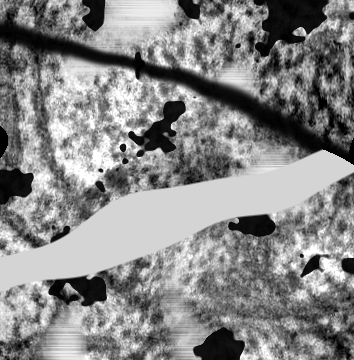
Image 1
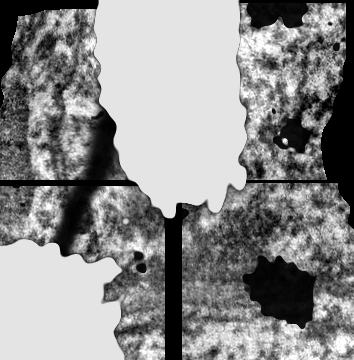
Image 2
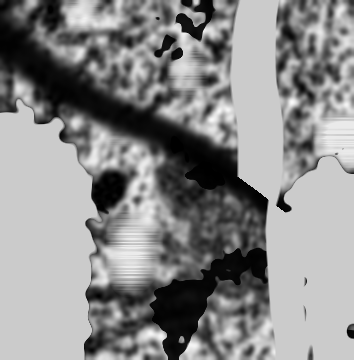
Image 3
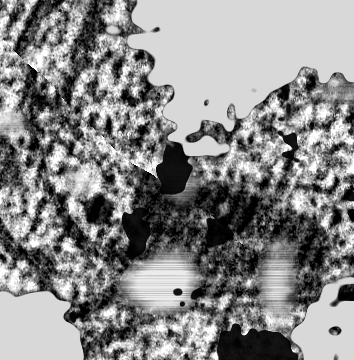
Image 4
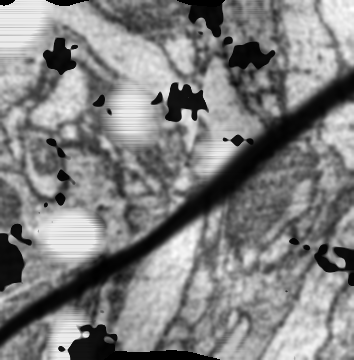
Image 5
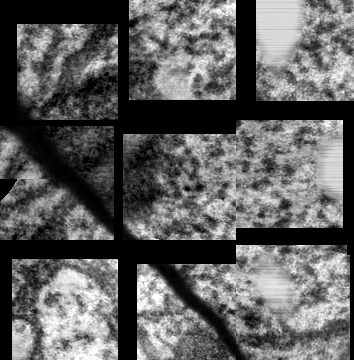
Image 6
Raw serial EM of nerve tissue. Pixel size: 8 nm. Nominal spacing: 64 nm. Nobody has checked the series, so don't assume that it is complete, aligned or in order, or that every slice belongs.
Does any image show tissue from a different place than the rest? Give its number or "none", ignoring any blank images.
5

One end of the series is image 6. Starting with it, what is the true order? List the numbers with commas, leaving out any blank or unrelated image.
6, 4, 3, 2, 1

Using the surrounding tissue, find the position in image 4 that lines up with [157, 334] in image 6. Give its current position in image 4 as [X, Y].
[5, 210]

